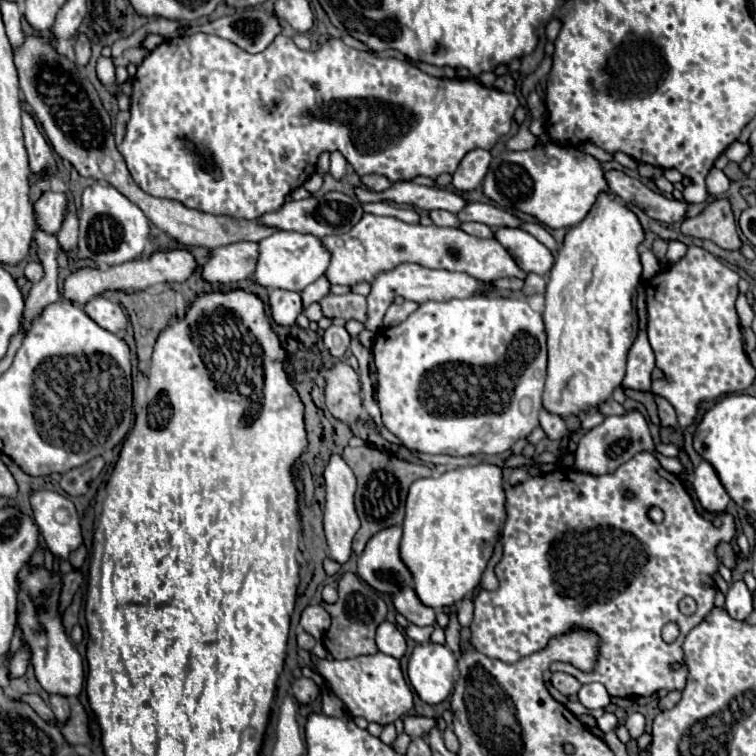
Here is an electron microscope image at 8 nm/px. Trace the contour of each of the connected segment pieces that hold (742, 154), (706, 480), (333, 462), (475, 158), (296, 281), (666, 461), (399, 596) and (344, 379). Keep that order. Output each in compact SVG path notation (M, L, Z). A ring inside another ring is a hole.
M734 141L728 149L726 149L726 157L730 161L744 161L748 157L748 143L740 143L740 141Z
M702 461L696 467L696 471L692 475L692 485L694 485L700 505L706 511L724 511L726 505L730 503L730 497L724 489L716 469L708 461Z
M332 455L328 465L326 465L326 471L324 471L324 481L326 481L324 531L326 531L326 539L328 539L328 557L332 561L344 565L344 563L348 563L348 559L352 555L352 541L354 541L354 535L360 529L360 519L358 519L356 507L354 507L356 477L340 455Z
M474 149L474 151L470 151L460 161L460 167L454 173L454 179L452 179L454 189L460 191L460 193L476 189L482 183L484 175L488 173L490 161L492 161L492 157L490 157L490 153L486 149Z
M276 231L270 237L262 239L258 245L260 257L254 279L268 289L280 287L290 291L302 291L306 285L314 283L320 275L324 275L330 263L330 251L316 235L304 235L298 231Z
M656 453L656 457L662 461L662 465L664 465L666 471L670 471L670 473L674 473L674 475L682 475L684 467L682 467L682 463L680 463L678 457L662 457L660 453Z
M404 587L404 591L398 591L396 595L392 595L392 603L394 603L396 611L400 615L404 615L410 623L420 625L420 627L434 625L434 609L424 607L418 601L418 597L416 597L412 587Z
M336 363L326 383L326 407L342 423L356 423L364 411L358 373L348 363Z

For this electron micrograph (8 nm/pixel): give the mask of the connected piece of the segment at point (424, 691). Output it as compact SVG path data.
M420 643L408 661L408 677L424 703L438 705L454 689L456 657L446 645Z

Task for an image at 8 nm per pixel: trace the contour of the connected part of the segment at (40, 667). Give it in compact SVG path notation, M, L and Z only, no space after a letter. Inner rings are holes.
M28 565L22 567L18 573L20 591L20 627L24 633L24 641L32 649L30 663L34 665L34 673L42 689L50 695L64 695L64 697L78 697L84 689L84 661L78 651L68 641L62 619L58 615L58 597L60 597L60 577L56 573L46 571L44 567L30 571Z

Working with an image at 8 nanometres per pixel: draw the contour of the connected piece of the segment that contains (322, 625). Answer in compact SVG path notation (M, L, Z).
M310 605L302 611L302 619L300 625L316 639L324 637L324 631L328 631L330 627L330 615L322 605Z

